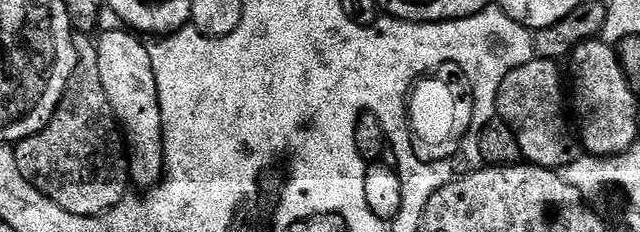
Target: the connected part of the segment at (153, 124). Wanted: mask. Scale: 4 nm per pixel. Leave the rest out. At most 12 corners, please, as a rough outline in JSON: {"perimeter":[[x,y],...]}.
{"perimeter":[[97,38],[98,78],[124,138],[130,185],[166,172],[149,48]]}

